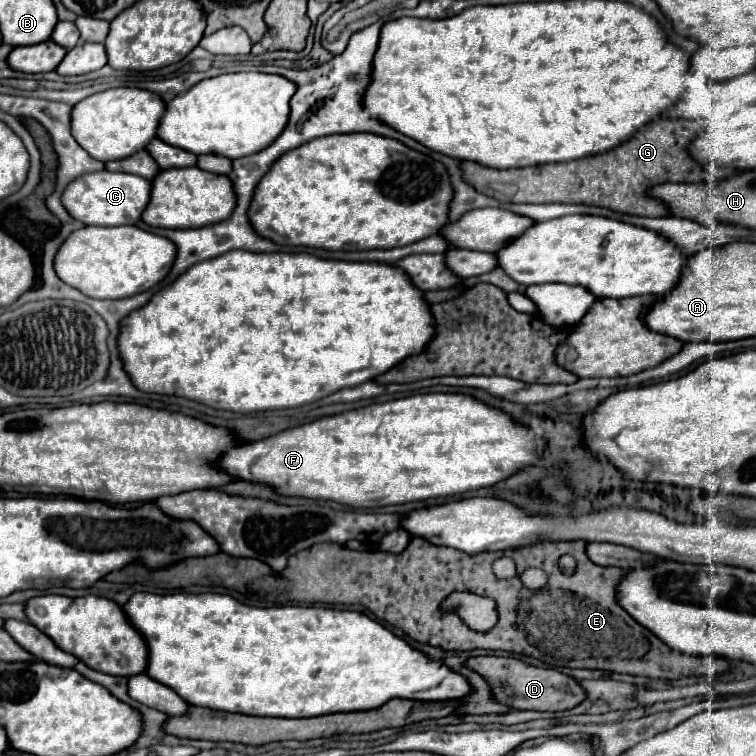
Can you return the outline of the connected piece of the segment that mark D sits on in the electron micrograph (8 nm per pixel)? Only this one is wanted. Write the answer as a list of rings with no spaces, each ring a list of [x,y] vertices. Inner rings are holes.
[[[478,656],[468,660],[468,668],[482,674],[494,688],[494,696],[498,702],[514,706],[518,710],[570,710],[586,700],[586,690],[580,682],[568,674],[550,668],[536,668],[516,658],[498,658],[498,656]]]

